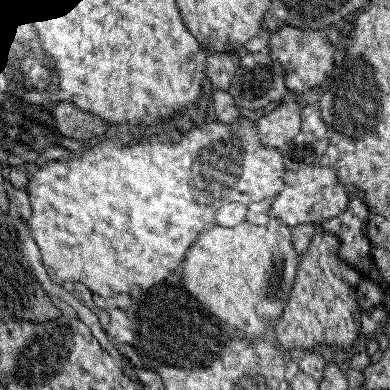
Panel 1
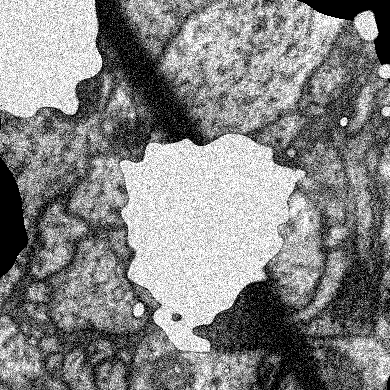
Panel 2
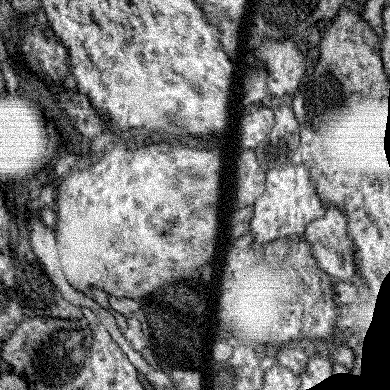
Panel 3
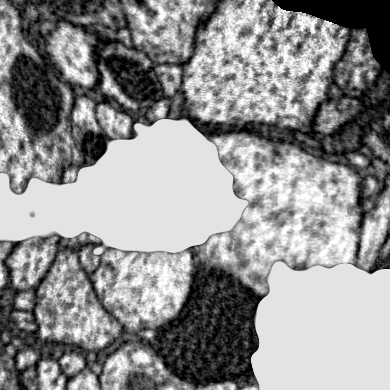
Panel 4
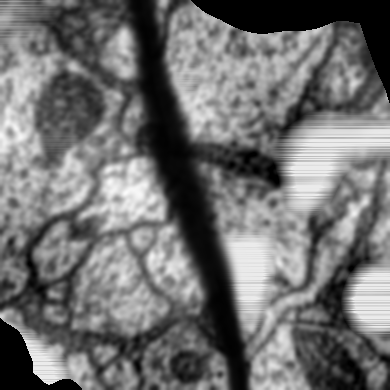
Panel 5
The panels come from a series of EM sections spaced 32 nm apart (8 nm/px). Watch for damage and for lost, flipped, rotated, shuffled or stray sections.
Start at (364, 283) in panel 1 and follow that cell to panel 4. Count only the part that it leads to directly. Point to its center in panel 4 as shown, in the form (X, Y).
(24, 302)

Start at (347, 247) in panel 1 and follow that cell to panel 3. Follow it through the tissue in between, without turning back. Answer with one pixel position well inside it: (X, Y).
(333, 251)

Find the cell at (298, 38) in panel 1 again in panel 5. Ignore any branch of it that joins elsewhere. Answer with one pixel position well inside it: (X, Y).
(127, 58)

